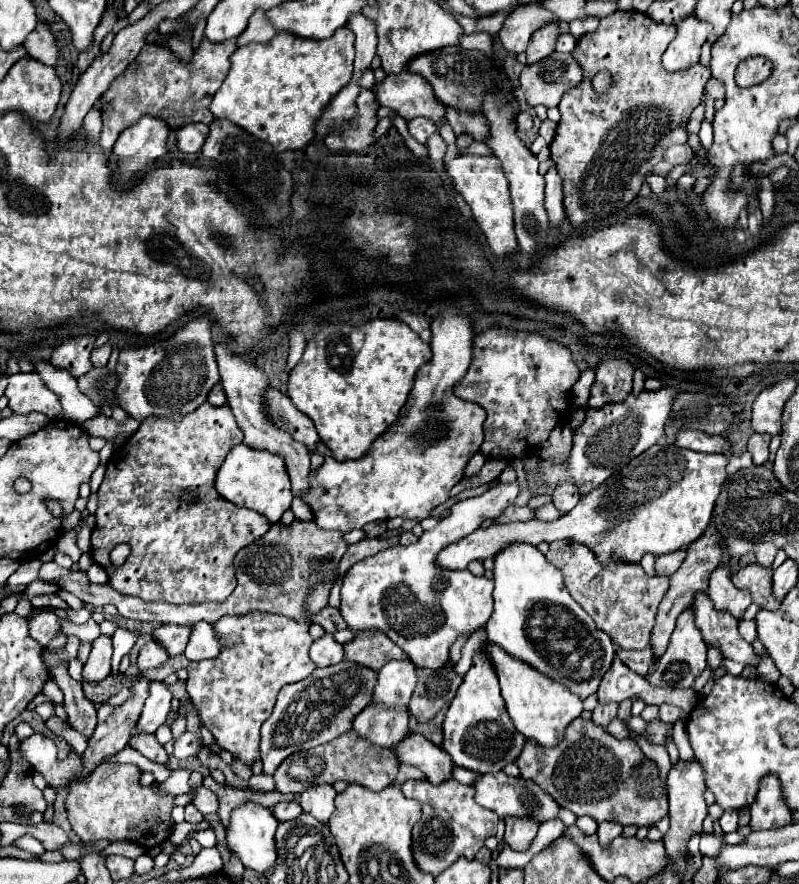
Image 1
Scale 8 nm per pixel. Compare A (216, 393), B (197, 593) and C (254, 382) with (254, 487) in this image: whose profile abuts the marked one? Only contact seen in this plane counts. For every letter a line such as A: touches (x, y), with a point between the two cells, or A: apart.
A: apart
B: touches (232, 502)
C: touches (278, 455)

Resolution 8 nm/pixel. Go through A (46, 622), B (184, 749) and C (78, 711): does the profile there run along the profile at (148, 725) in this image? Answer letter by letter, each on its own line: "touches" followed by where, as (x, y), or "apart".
A: apart
B: apart
C: apart

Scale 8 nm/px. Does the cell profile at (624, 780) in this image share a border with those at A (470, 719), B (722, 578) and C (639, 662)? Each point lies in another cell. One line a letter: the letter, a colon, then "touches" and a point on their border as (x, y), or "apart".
A: touches (521, 751)
B: apart
C: apart

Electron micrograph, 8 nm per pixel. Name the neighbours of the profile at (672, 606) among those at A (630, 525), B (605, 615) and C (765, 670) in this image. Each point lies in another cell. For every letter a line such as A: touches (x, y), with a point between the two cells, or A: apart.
A: touches (698, 538)
B: touches (657, 611)
C: apart

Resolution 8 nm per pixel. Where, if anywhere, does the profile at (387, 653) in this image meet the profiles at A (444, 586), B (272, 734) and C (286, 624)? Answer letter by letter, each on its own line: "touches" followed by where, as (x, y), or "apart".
A: touches (389, 638)
B: touches (360, 663)
C: apart

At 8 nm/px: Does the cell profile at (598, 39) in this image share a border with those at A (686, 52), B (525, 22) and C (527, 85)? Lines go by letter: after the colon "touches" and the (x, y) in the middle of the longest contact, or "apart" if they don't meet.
A: touches (664, 52)
B: apart
C: touches (574, 84)

